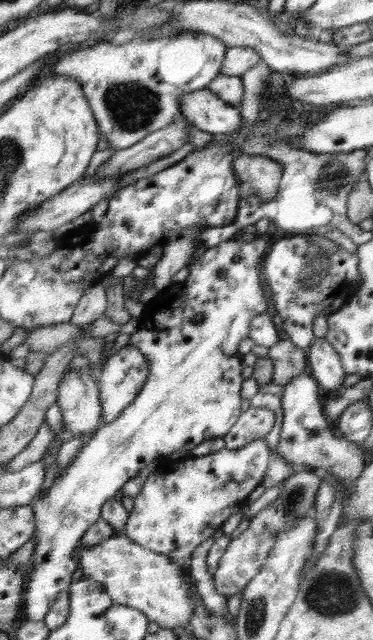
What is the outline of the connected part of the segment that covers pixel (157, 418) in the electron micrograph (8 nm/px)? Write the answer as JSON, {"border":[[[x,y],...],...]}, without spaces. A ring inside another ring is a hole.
{"border":[[[240,232],[230,239],[220,242],[214,248],[208,248],[198,260],[187,264],[189,275],[179,283],[171,282],[164,290],[144,306],[141,314],[140,329],[130,335],[127,346],[134,346],[144,354],[148,362],[148,378],[137,398],[112,421],[100,427],[86,445],[74,455],[63,474],[54,481],[48,493],[38,496],[33,505],[36,512],[36,552],[34,566],[29,567],[27,594],[25,594],[26,620],[30,623],[46,621],[52,606],[56,604],[60,593],[72,586],[72,574],[76,562],[72,559],[72,550],[79,544],[84,534],[102,515],[103,504],[113,498],[128,480],[133,479],[146,464],[156,456],[172,454],[181,449],[198,446],[208,439],[223,438],[232,428],[240,415],[240,388],[242,388],[242,368],[238,344],[248,339],[251,321],[266,310],[266,300],[260,286],[258,264],[262,266],[266,240],[257,234],[250,242],[242,240]],[[204,314],[202,321],[194,324],[192,318]]]}

